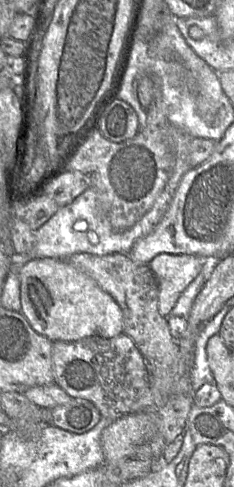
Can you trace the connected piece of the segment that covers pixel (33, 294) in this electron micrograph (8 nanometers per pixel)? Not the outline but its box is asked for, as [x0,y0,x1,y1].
[19,259,123,342]

